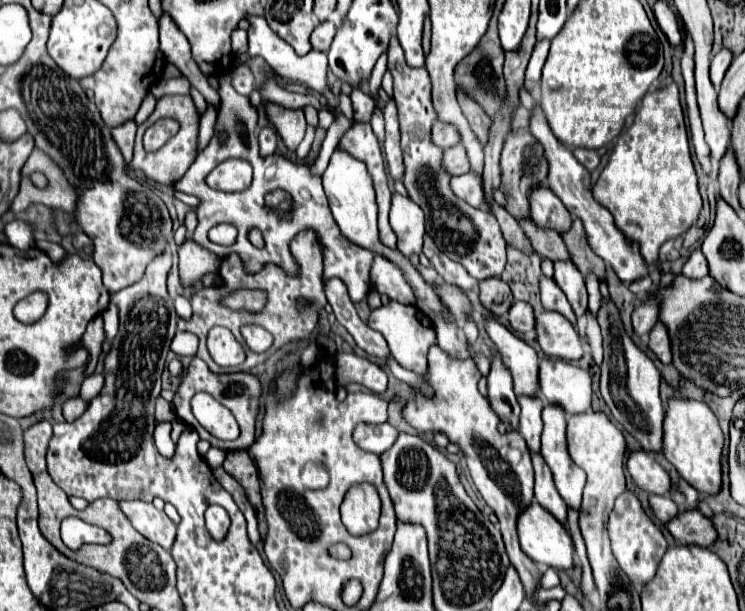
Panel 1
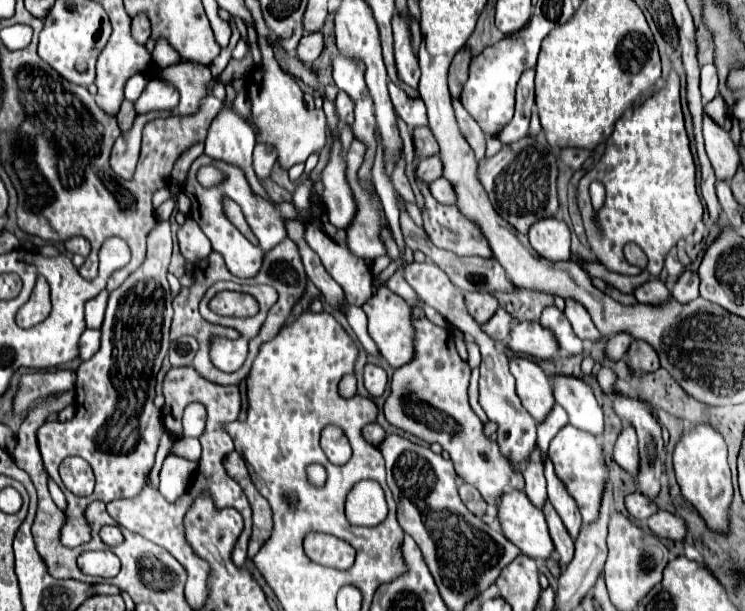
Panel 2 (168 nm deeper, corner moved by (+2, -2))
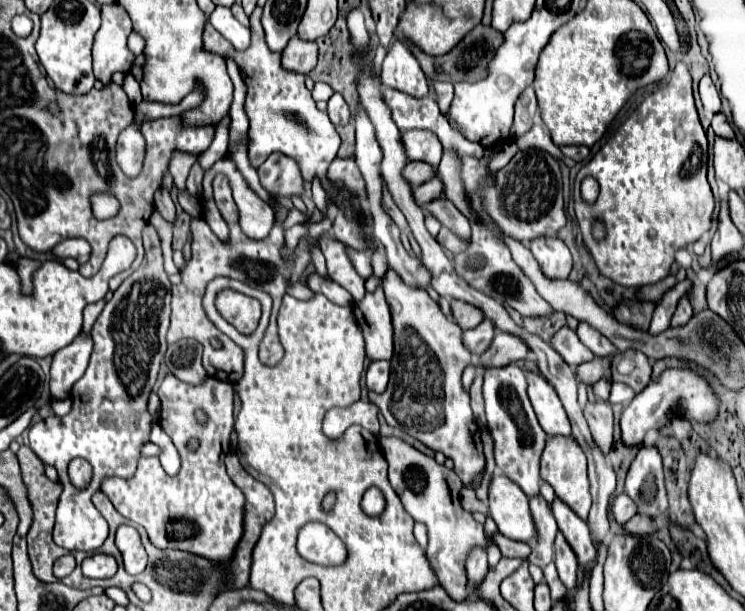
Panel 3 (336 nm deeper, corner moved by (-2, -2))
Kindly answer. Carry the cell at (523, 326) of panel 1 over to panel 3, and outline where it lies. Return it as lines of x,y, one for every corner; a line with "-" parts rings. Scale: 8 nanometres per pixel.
483,320
477,328
471,328
471,330
465,330
463,332
465,346
469,348
469,352
473,356
483,354
489,348
493,336
495,336
495,328
493,328
493,324
489,320

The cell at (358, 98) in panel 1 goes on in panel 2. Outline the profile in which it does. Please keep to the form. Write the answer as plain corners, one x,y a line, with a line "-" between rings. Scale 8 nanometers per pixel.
339,92
335,98
335,106
337,106
337,114
343,122
351,124
353,122
353,100
349,100
349,96
345,96
345,92

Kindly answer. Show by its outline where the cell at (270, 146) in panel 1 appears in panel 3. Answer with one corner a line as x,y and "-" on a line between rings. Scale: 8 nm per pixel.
281,152
271,154
259,166
259,178
263,188
275,198
291,198
303,194
303,176
297,162

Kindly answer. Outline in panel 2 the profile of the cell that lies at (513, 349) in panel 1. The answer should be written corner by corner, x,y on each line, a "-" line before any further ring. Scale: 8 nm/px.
511,356
509,358
511,374
517,380
517,396
521,398
523,408
537,420
545,420
545,416
553,408
553,390
549,378
541,370
537,362
527,356

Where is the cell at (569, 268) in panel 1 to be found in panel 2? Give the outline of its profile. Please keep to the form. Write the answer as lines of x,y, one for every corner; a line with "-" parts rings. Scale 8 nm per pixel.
567,300
565,304
565,316
569,318
575,334
581,338
581,340
599,340
601,334
597,332
589,312
585,312
585,308
581,308
581,304
577,304
577,300

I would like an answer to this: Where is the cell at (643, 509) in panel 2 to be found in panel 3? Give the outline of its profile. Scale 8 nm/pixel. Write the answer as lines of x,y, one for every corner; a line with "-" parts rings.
619,494
619,496
613,498
613,502
611,502
611,516
615,518
617,524
623,526
635,514
637,514
637,506
633,504
633,500
629,500
629,496

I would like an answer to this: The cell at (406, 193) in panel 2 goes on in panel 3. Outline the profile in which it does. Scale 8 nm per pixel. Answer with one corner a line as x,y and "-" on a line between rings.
439,200
435,204
427,204
423,206
423,210
431,212
443,226
447,226
449,230
453,230
457,236
461,236
461,240
469,240
469,222
465,220
465,216
455,208
453,202
445,202
445,200

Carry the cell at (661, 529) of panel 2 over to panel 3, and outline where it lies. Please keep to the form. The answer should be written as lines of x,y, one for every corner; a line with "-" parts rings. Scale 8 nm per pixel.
633,516
625,526
623,526
625,530
627,530
627,534
633,534
633,536
643,536
643,534
653,534
655,530
657,530
657,526
655,526
655,520
651,520
651,518
647,518
647,516

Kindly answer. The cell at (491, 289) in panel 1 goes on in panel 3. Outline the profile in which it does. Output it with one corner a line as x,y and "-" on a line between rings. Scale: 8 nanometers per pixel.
453,300
451,302
451,312
453,312
453,320
461,330
469,330
473,326
477,326
483,320
481,310
477,310
471,304
465,304
461,300

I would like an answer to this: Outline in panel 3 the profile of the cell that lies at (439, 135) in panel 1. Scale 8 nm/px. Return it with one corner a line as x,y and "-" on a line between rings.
429,130
403,132
401,144
405,144
405,152
407,152
409,160
427,162
429,166
437,168
443,148
441,148
441,142
437,140
437,136
433,136
433,132
429,132

